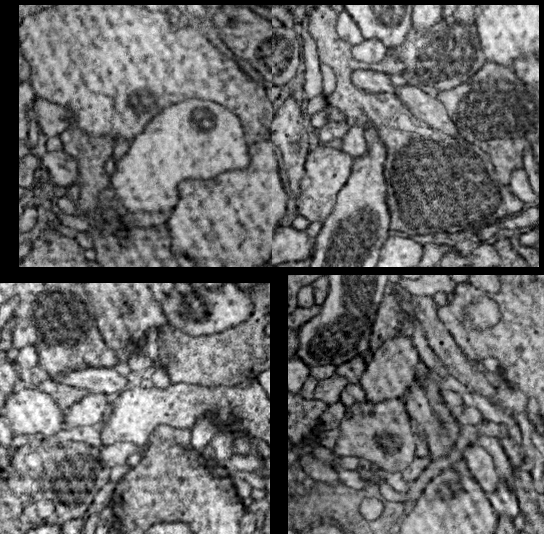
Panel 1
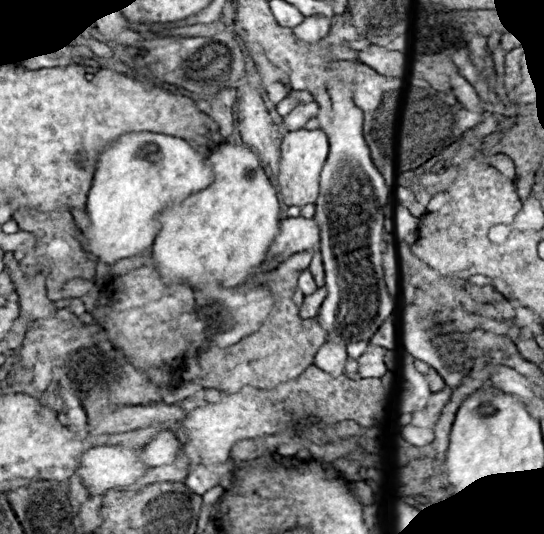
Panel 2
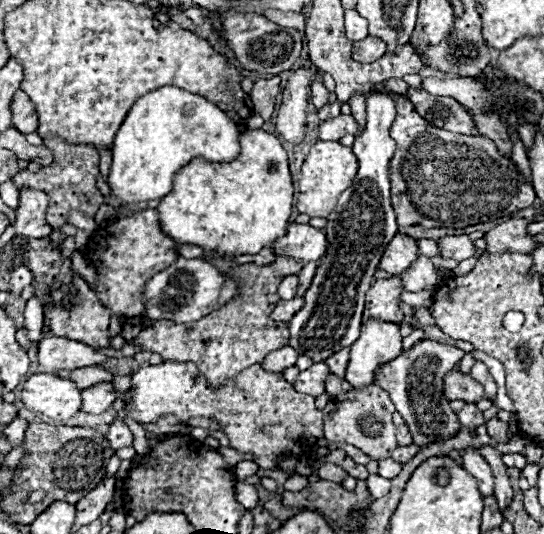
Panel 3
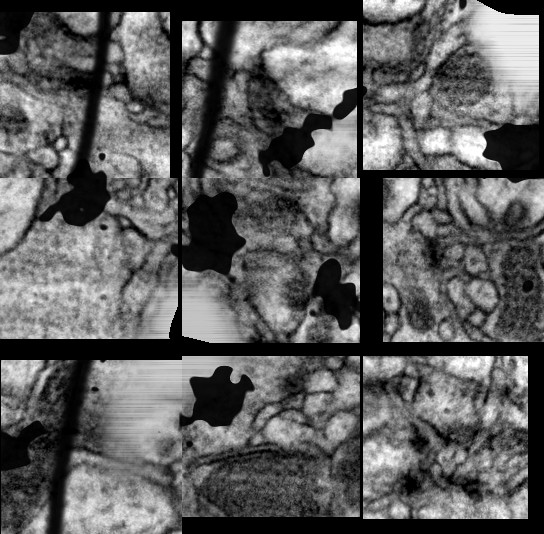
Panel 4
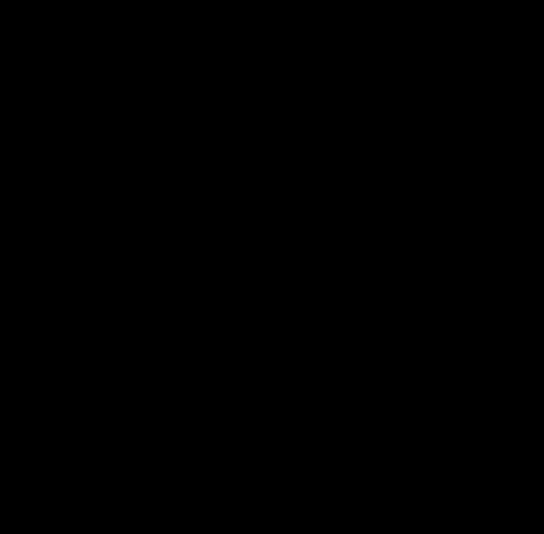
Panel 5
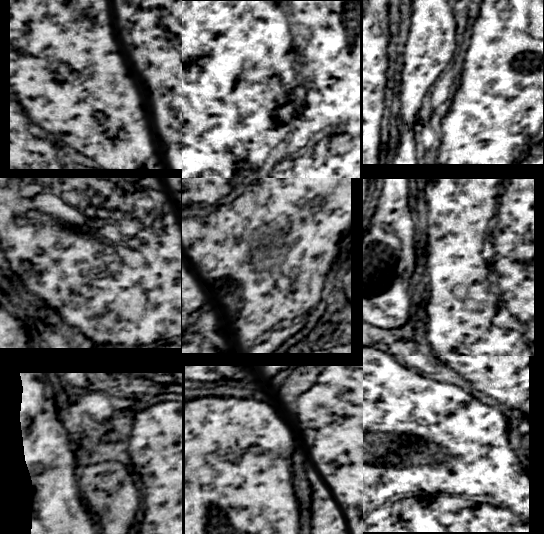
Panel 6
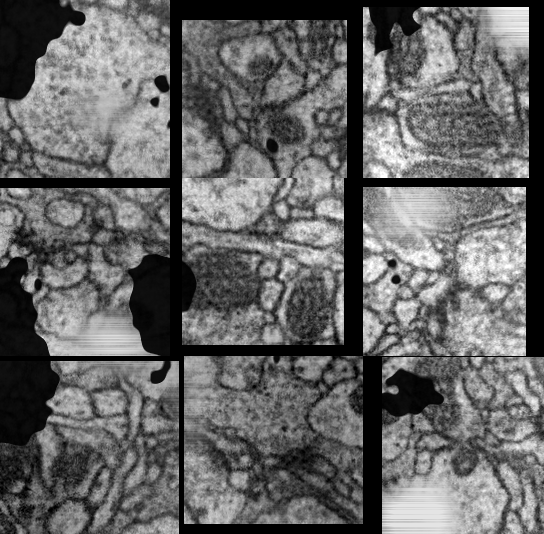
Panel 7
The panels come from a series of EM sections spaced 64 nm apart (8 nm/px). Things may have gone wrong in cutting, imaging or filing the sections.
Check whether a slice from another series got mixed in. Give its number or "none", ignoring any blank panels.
6

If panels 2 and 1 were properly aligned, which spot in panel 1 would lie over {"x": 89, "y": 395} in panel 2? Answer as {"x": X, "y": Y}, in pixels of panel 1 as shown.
{"x": 47, "y": 338}

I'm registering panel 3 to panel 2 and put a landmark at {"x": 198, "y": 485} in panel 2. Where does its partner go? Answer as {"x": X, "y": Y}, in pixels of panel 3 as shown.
{"x": 115, "y": 441}

